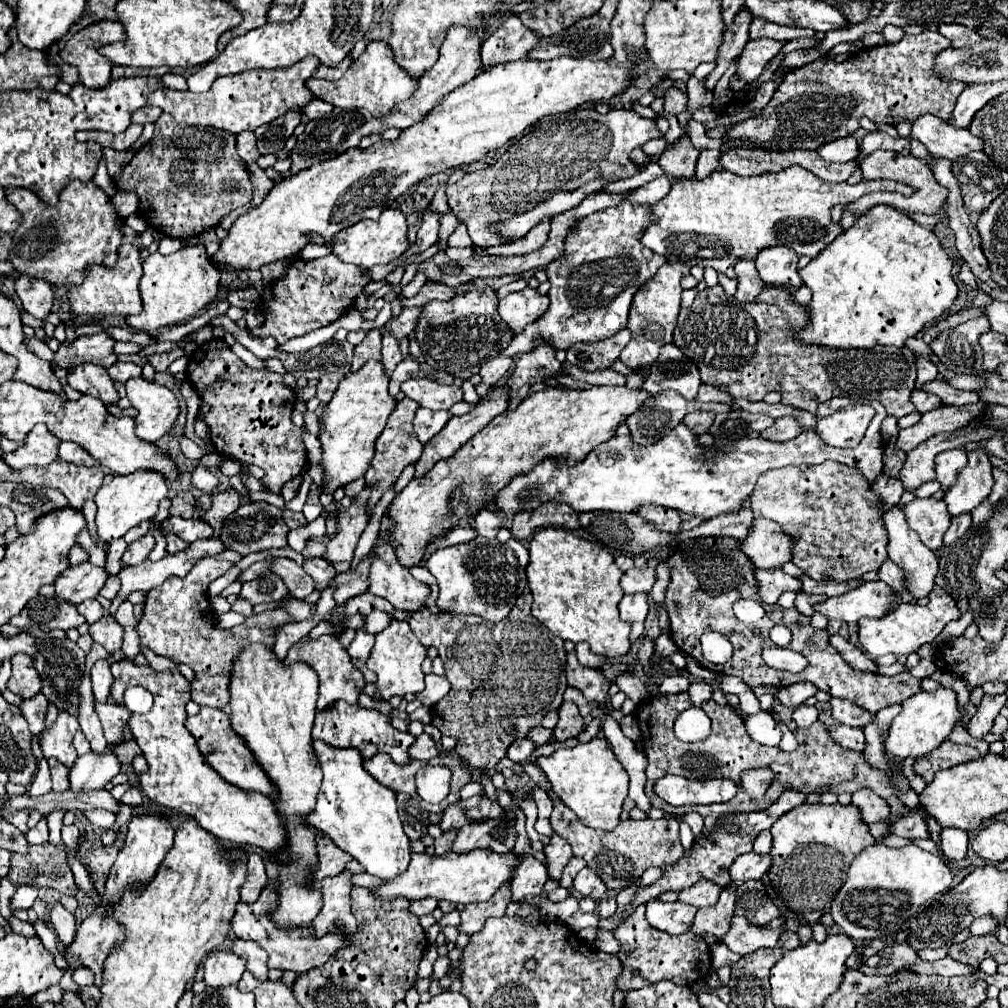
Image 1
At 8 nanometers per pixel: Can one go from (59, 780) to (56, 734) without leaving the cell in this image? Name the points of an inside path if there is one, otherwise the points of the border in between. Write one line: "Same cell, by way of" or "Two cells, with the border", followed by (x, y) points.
Two cells, with the border (48, 759), (56, 758), (56, 760), (59, 760), (64, 766), (66, 766), (66, 768), (69, 769)

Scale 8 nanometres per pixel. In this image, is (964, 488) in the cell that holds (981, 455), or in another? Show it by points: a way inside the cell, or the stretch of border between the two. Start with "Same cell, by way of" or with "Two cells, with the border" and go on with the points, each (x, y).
Same cell, by way of (981, 468)

